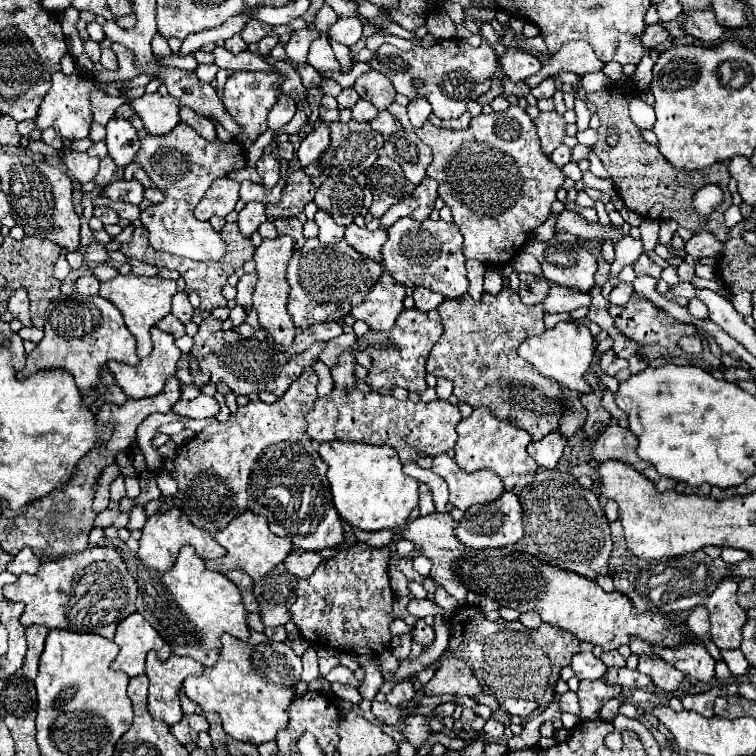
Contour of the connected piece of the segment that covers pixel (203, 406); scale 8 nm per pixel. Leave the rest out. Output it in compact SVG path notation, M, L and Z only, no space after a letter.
M199 394L195 400L179 400L173 406L173 412L185 418L209 418L209 416L217 416L219 404L213 396Z

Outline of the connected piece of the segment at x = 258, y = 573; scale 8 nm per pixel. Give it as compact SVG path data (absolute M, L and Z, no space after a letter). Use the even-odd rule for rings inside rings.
M245 510L241 516L237 516L237 520L229 522L229 526L217 530L215 540L227 550L227 554L219 560L211 560L207 562L209 570L217 570L217 572L227 572L227 570L235 570L241 568L245 570L253 580L259 580L261 576L265 576L269 570L273 570L279 562L283 562L283 558L291 552L291 540L289 538L279 538L269 530L267 518L253 514L251 510Z

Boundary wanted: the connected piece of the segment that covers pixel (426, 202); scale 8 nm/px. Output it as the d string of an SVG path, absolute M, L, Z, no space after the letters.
M425 178L415 190L413 194L409 194L405 200L401 200L399 204L391 206L383 218L379 220L381 222L381 228L389 228L397 218L403 218L403 216L409 216L409 218L415 218L415 220L425 220L429 218L433 206L435 206L435 200L437 200L437 182L431 180L431 178Z

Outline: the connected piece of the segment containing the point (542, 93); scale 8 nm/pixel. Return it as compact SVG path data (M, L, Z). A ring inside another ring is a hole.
M547 78L547 80L543 80L539 86L531 88L531 94L533 94L537 100L541 100L541 98L551 98L551 96L555 94L555 90L557 90L557 86L555 86L553 78Z

